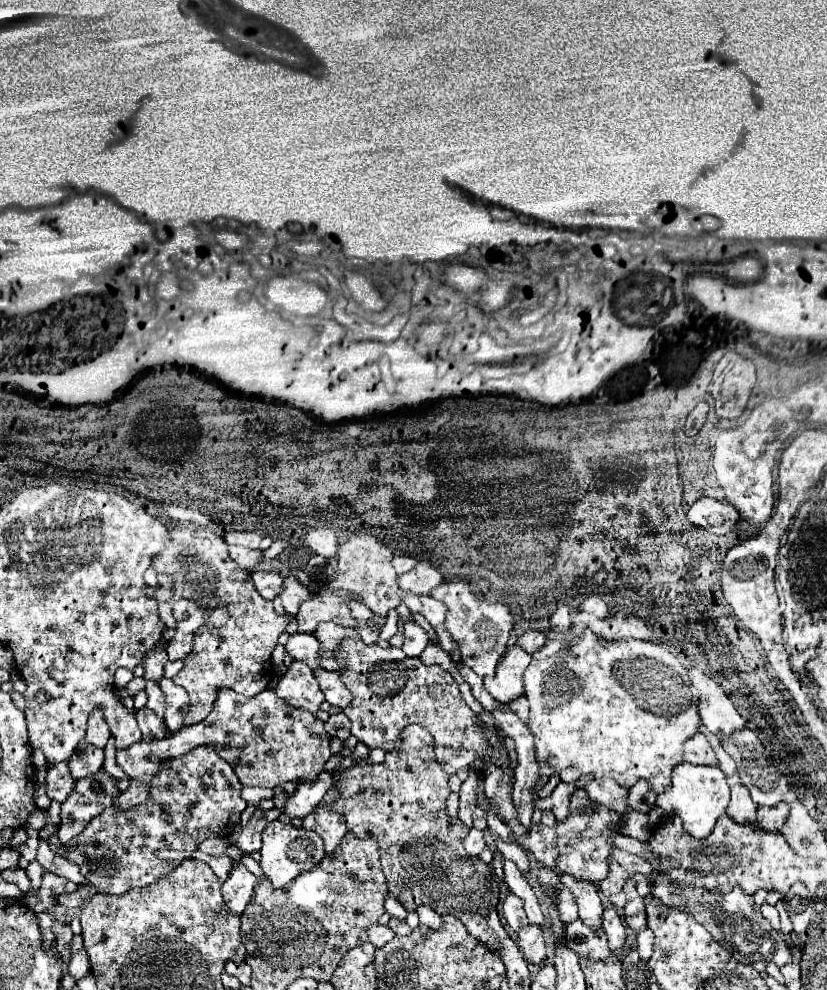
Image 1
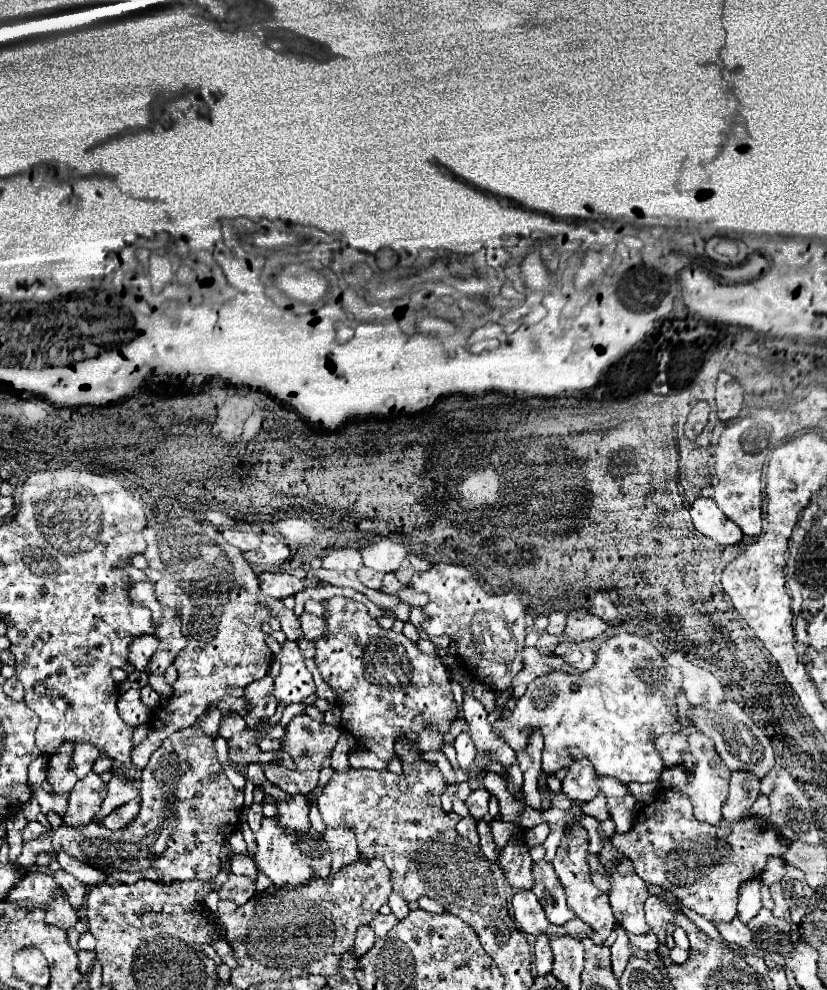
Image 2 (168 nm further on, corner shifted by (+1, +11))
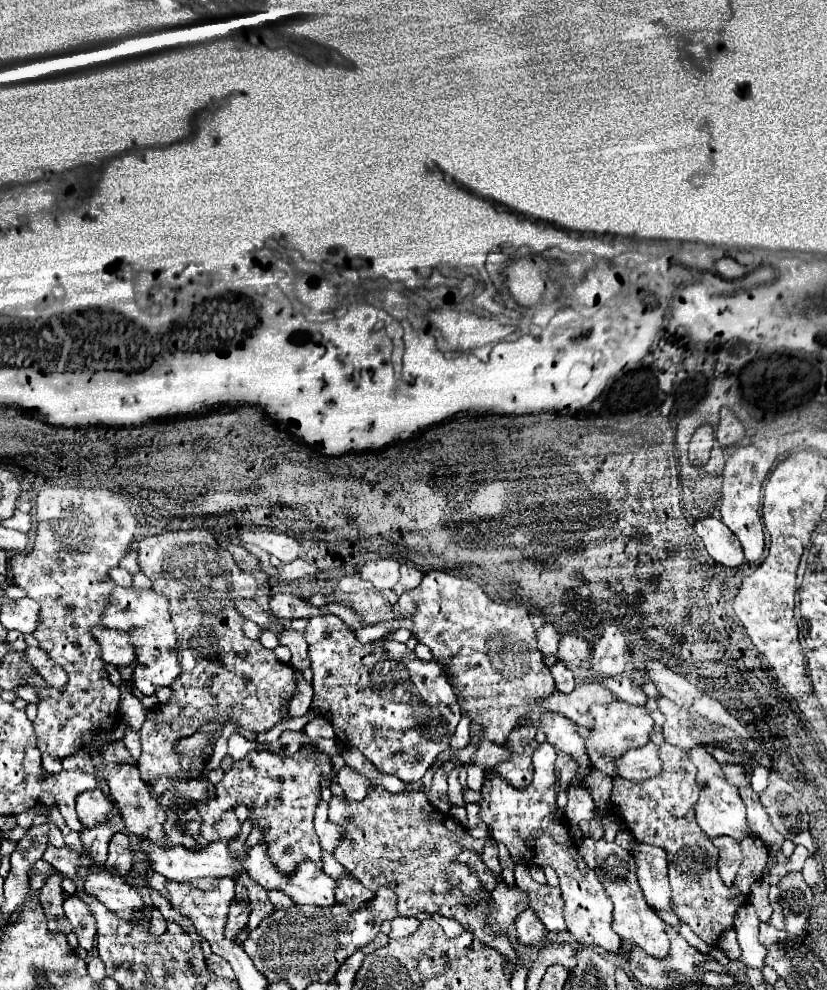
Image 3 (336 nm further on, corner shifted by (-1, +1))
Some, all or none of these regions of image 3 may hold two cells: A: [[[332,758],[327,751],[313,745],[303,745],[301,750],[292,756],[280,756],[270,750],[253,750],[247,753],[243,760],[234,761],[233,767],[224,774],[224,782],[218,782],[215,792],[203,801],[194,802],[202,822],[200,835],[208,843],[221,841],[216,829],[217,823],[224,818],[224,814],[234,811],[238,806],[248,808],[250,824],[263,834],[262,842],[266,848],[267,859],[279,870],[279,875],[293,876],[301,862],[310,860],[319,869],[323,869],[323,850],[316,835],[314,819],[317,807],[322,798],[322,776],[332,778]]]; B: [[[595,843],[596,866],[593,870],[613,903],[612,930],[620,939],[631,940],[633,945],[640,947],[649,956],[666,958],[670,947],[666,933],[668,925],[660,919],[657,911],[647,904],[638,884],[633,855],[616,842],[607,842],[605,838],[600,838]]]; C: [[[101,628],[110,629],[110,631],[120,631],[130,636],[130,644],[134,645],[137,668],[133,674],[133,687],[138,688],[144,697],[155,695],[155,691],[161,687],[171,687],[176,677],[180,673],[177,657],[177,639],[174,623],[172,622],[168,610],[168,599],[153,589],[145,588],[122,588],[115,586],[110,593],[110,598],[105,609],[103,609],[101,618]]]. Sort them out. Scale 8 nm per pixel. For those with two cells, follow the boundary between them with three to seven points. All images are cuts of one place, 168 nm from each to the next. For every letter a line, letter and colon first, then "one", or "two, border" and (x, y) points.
A: one
B: one
C: one

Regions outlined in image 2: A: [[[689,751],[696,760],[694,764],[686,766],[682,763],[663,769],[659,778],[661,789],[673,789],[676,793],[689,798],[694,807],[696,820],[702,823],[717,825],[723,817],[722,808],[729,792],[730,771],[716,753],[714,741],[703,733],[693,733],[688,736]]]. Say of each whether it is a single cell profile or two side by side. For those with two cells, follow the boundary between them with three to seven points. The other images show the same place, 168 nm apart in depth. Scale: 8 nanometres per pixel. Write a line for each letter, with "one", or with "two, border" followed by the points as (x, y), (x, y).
A: one

